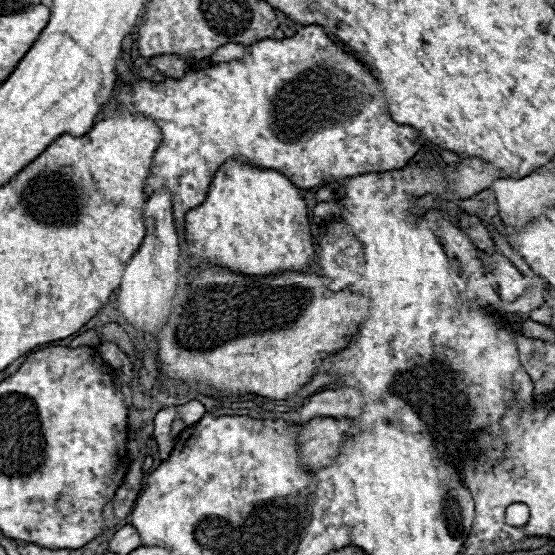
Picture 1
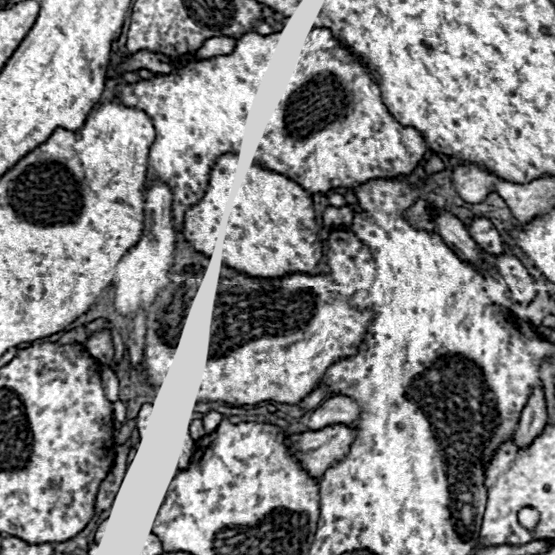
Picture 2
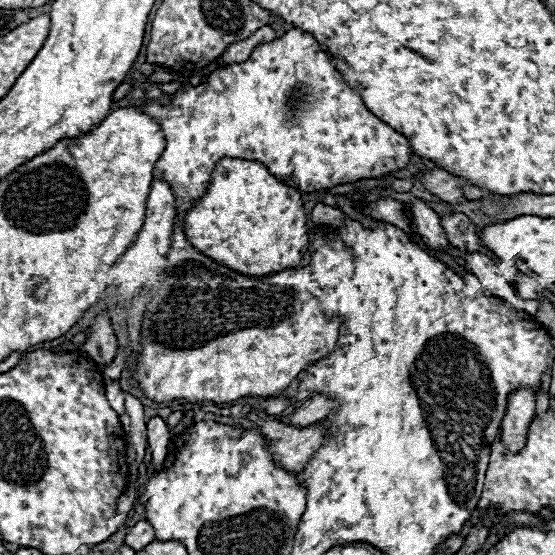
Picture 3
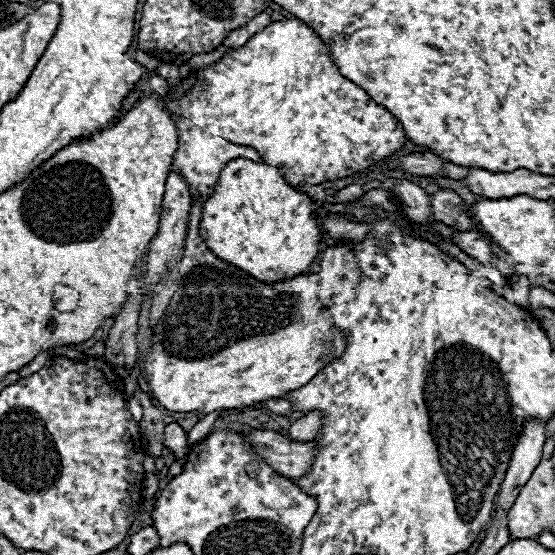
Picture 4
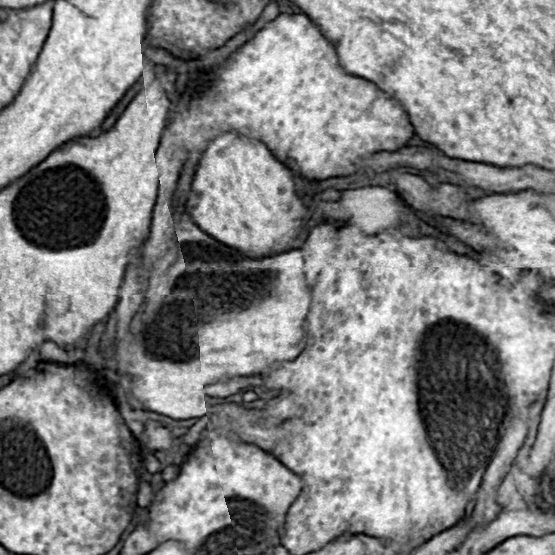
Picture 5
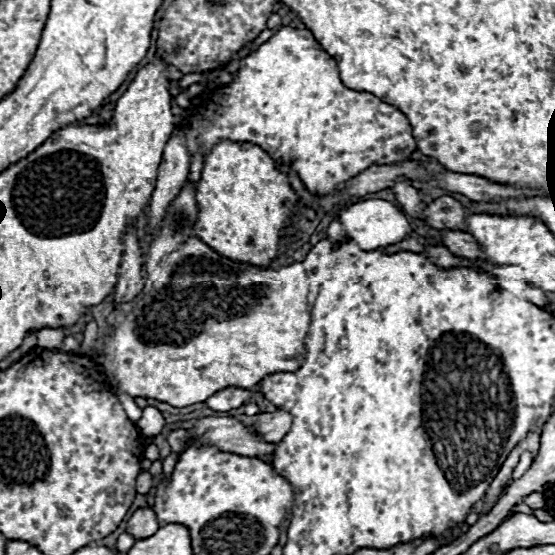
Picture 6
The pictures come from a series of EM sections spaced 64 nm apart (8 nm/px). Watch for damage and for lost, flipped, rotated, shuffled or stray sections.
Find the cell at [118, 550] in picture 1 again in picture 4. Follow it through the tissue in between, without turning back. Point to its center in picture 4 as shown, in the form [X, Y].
[147, 541]

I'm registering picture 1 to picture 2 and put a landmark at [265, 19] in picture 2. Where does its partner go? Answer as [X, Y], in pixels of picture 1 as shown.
[278, 25]

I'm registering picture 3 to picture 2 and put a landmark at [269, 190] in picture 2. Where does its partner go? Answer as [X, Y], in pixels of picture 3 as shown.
[264, 192]

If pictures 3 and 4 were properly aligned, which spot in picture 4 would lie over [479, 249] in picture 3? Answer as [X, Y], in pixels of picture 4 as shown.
[477, 231]

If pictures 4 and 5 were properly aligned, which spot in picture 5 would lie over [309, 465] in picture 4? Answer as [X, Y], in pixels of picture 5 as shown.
[296, 442]

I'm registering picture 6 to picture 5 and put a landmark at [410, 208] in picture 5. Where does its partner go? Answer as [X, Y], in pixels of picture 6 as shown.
[412, 222]

